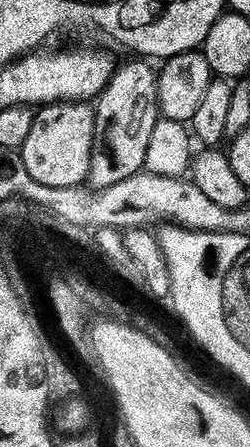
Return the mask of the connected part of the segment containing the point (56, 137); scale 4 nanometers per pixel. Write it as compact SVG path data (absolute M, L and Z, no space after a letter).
M51 101L40 111L34 112L29 137L25 137L21 148L25 169L33 181L51 187L80 186L87 174L92 174L91 146L97 139L95 123L97 124L96 108L90 103L75 103L79 101Z

